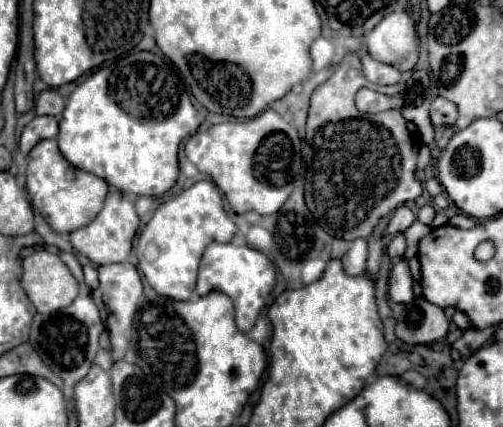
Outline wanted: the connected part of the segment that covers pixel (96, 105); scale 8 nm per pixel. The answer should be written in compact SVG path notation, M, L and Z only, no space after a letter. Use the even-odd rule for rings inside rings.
M138 52L136 56L128 56L128 68L102 66L74 88L62 112L56 140L60 152L72 166L100 176L120 192L160 196L168 192L178 178L178 146L182 138L194 134L200 124L200 114L192 106L172 62L152 52Z

